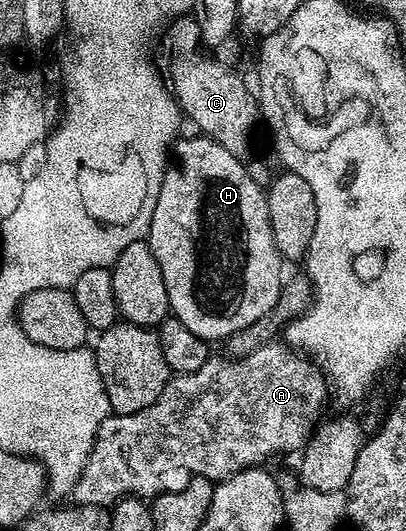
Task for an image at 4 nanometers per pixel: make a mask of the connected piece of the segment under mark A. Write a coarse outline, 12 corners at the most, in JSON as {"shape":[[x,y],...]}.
{"shape":[[290,346],[209,358],[101,421],[106,508],[302,452],[329,383]]}

